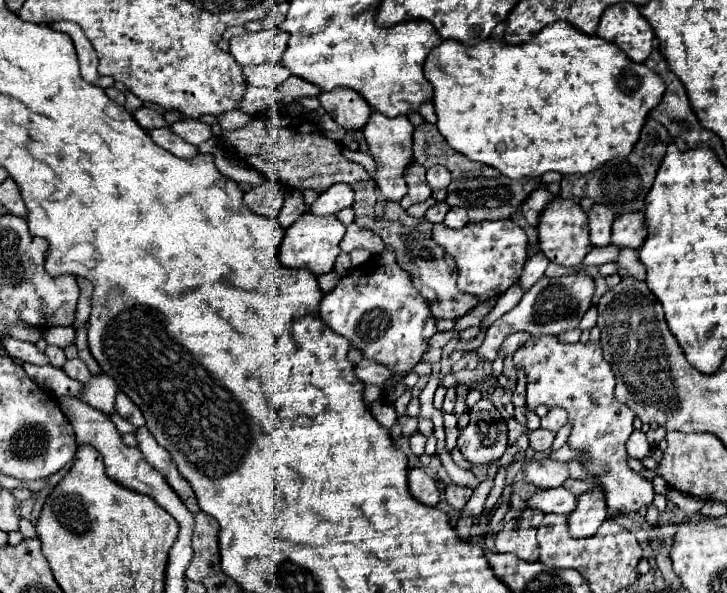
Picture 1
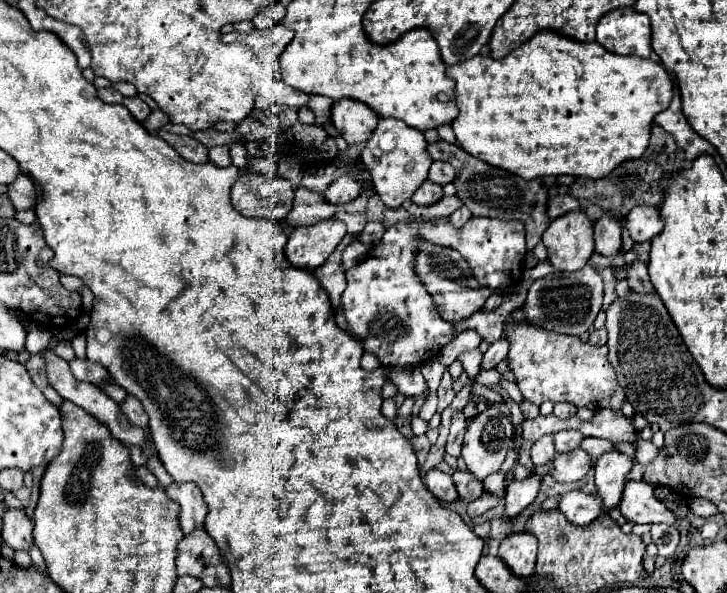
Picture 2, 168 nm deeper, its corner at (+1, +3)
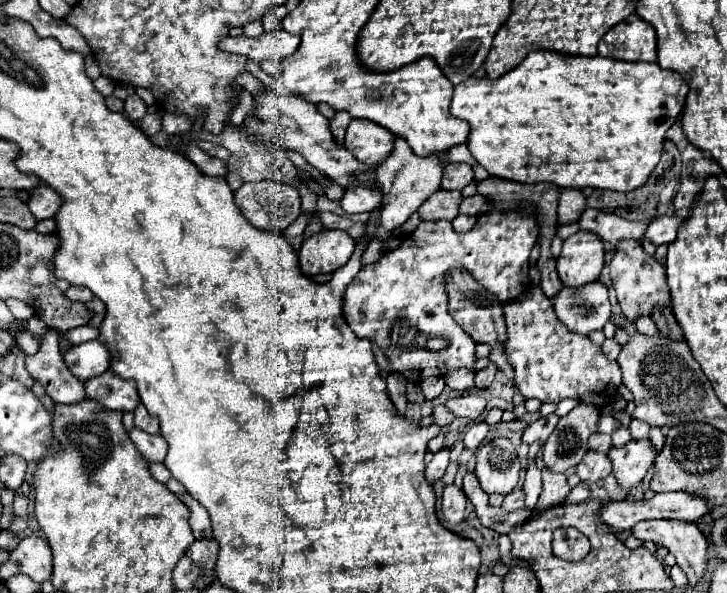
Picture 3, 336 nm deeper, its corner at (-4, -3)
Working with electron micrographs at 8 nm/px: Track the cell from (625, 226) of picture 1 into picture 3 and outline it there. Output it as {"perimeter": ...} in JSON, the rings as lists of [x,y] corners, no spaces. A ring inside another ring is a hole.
{"perimeter":[[[678,215],[656,217],[646,231],[646,239],[650,239],[654,245],[662,245],[662,243],[668,245],[676,239],[680,223],[684,223],[684,217],[678,217]]]}

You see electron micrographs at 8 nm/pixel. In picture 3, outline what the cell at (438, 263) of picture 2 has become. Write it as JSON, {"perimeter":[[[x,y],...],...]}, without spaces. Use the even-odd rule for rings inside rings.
{"perimeter":[[[454,269],[452,273],[446,275],[446,289],[448,289],[448,297],[450,297],[450,303],[448,303],[450,315],[476,343],[486,343],[490,347],[506,343],[508,333],[506,333],[502,303],[492,293],[486,293],[482,289],[482,285],[462,269]]]}

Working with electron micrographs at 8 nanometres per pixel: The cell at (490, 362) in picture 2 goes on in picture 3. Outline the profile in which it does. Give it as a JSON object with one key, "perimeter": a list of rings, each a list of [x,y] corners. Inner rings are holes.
{"perimeter":[[[488,363],[484,369],[480,369],[478,373],[476,373],[476,377],[474,377],[474,387],[476,389],[486,389],[486,387],[490,387],[490,383],[494,381],[494,375],[496,375],[496,365],[494,363]]]}

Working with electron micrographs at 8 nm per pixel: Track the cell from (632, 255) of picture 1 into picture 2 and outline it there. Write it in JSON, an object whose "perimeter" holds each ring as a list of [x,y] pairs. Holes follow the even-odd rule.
{"perimeter":[[[635,261],[627,267],[627,283],[633,291],[639,291],[639,293],[653,293],[653,285],[649,281],[649,275],[647,275],[647,265],[643,261]]]}

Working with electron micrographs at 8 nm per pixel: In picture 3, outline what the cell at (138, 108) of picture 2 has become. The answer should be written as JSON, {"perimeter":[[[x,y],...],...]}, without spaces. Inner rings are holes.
{"perimeter":[[[134,93],[134,95],[130,95],[130,97],[124,101],[124,111],[128,113],[128,117],[130,117],[132,121],[136,121],[136,119],[140,119],[140,117],[146,113],[146,103]]]}

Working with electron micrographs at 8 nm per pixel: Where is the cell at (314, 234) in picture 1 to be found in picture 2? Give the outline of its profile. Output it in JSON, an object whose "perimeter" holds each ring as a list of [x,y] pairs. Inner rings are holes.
{"perimeter":[[[325,219],[309,227],[295,227],[285,245],[285,257],[299,269],[317,269],[335,251],[345,235],[345,223]]]}

